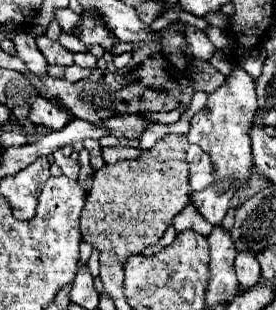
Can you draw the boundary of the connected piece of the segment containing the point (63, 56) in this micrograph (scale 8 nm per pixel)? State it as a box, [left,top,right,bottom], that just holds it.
[37,36,73,66]

